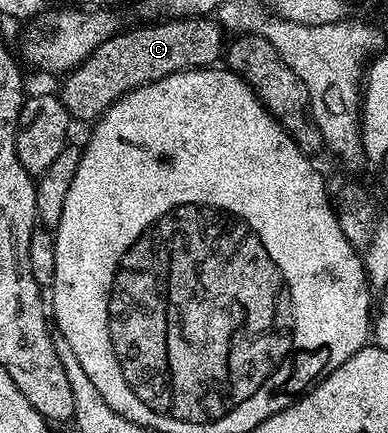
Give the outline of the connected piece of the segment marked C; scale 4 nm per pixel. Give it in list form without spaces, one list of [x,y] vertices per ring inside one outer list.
[[[166,18],[161,22],[146,22],[135,32],[120,30],[65,77],[66,85],[60,89],[64,106],[75,121],[97,121],[121,96],[134,88],[189,68],[217,65],[228,44],[227,37],[222,35],[224,29],[214,18]]]

